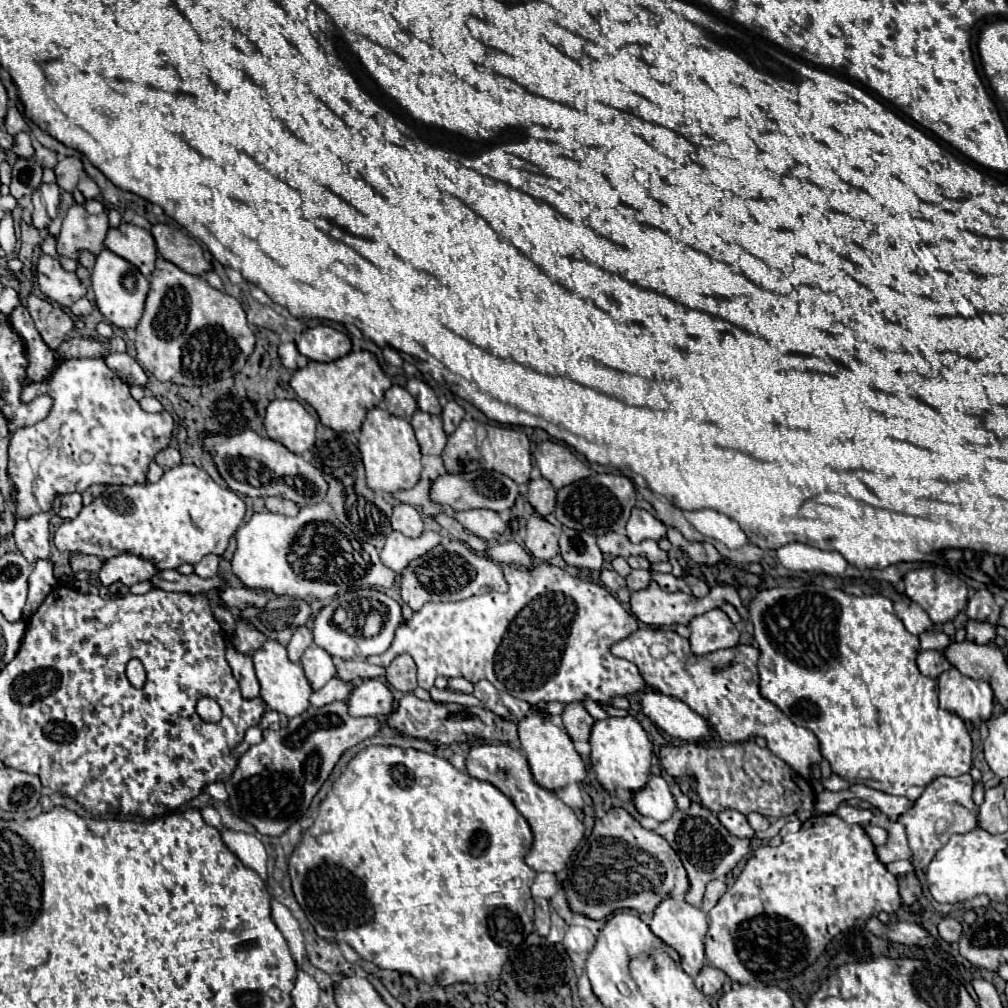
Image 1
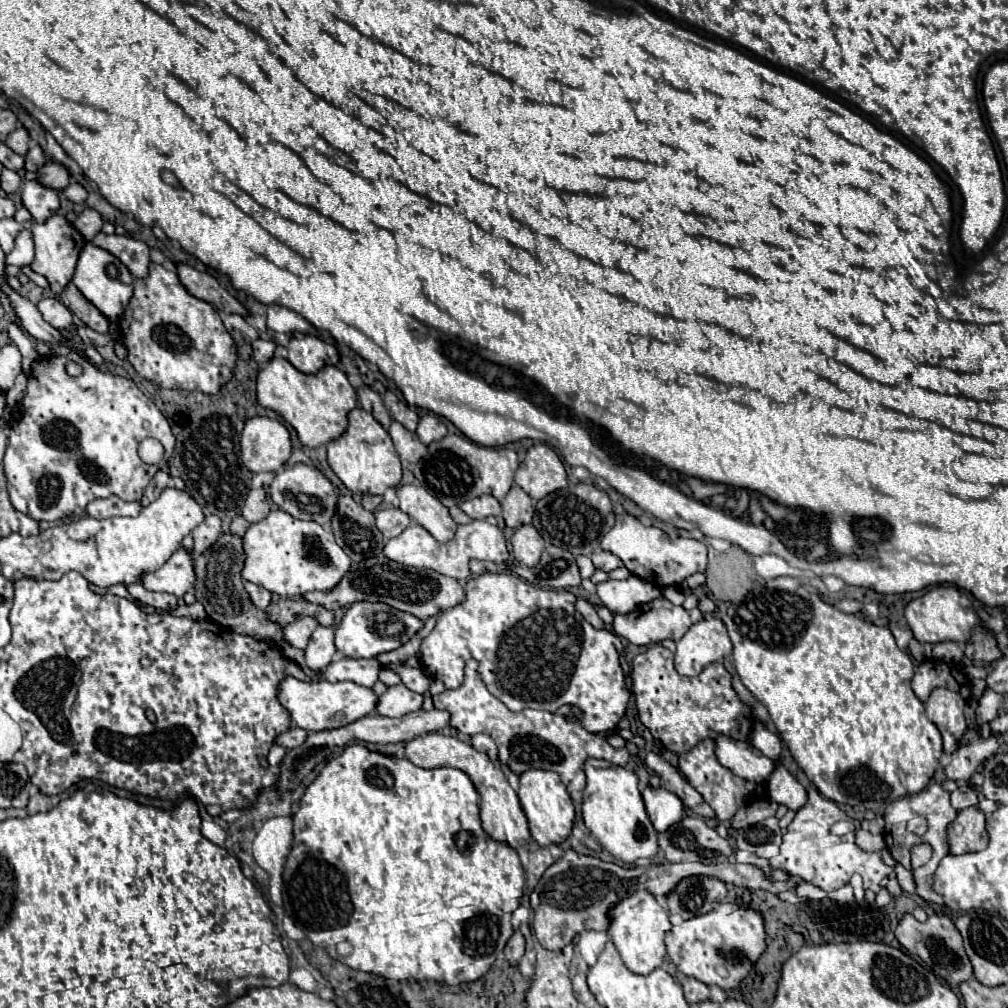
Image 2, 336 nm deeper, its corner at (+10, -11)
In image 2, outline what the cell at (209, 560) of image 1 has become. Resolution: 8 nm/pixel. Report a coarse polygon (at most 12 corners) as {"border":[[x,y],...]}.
{"border":[[206,515],[194,531],[194,553],[204,553],[216,543],[222,523]]}

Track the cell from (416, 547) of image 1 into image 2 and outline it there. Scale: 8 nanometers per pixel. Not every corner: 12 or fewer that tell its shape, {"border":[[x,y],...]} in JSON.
{"border":[[486,521],[458,525],[450,543],[408,525],[384,555],[464,581],[470,559],[504,563],[506,539]]}

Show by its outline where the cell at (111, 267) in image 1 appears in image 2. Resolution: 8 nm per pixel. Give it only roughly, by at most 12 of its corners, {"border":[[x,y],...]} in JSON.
{"border":[[86,243],[72,283],[116,323],[134,277],[112,253]]}

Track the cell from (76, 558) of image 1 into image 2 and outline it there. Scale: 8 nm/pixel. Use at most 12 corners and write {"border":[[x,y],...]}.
{"border":[[242,539],[194,559],[196,601],[234,633],[282,643],[244,591]]}

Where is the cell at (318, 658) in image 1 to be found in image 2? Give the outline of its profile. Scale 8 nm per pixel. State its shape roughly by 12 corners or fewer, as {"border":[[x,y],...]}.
{"border":[[316,627],[304,649],[306,667],[324,671],[332,657],[334,629]]}

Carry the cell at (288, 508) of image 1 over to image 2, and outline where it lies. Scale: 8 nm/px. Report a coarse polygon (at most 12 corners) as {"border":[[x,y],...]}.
{"border":[[252,489],[242,515],[258,523],[270,513],[264,489]]}

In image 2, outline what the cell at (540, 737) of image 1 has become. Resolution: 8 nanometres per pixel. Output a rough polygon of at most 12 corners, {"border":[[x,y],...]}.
{"border":[[558,773],[520,775],[518,799],[530,833],[546,847],[574,825]]}

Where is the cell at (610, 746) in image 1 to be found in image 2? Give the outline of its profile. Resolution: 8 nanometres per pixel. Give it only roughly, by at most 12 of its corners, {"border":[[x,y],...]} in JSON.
{"border":[[590,758],[582,817],[618,859],[658,851],[634,771]]}

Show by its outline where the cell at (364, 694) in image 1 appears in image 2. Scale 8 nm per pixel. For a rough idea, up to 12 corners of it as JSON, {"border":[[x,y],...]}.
{"border":[[406,685],[388,687],[376,713],[404,717],[422,707],[422,695]]}

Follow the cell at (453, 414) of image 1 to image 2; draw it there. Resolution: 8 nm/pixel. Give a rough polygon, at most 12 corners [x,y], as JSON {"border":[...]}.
{"border":[[422,415],[416,433],[424,445],[448,431],[438,415]]}

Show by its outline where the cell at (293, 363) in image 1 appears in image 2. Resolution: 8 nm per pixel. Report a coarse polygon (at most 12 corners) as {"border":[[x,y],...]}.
{"border":[[258,339],[252,343],[254,359],[266,367],[274,357],[276,343]]}

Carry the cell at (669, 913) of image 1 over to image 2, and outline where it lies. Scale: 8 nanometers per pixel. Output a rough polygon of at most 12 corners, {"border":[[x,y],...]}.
{"border":[[644,889],[610,911],[624,965],[648,975],[666,957],[668,911]]}

